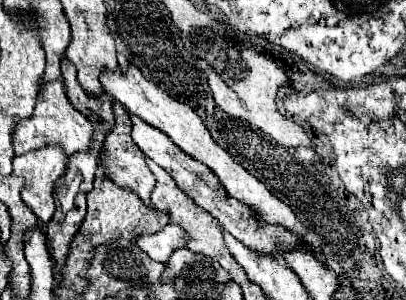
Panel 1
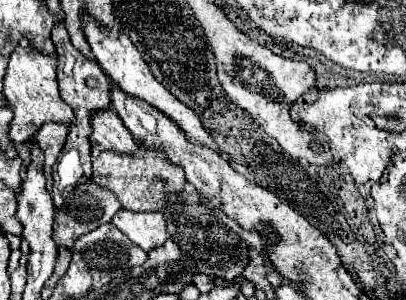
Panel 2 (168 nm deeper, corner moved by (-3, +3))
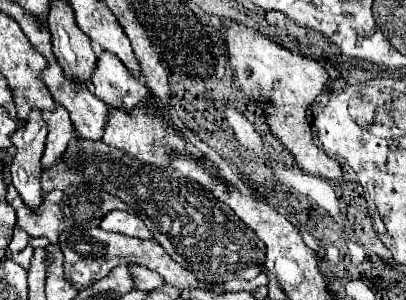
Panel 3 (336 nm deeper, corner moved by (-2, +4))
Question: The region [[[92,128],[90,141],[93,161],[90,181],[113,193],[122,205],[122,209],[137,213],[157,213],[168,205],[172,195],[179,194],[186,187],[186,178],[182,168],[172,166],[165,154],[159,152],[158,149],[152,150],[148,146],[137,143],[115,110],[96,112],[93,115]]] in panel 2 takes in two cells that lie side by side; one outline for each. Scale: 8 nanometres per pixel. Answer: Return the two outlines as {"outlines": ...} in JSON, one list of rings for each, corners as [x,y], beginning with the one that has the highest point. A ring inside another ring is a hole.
{"outlines":[[[[115,110],[96,112],[93,115],[92,128],[90,141],[93,160],[105,151],[128,156],[133,156],[139,151],[139,143],[135,141]]],[[[139,144],[139,151],[133,156],[117,154],[112,151],[101,153],[92,161],[92,176],[97,186],[105,187],[113,193],[122,209],[137,213],[157,213],[168,205],[170,197],[179,194],[186,187],[186,178],[182,168],[172,166],[165,154],[158,149]]]]}

